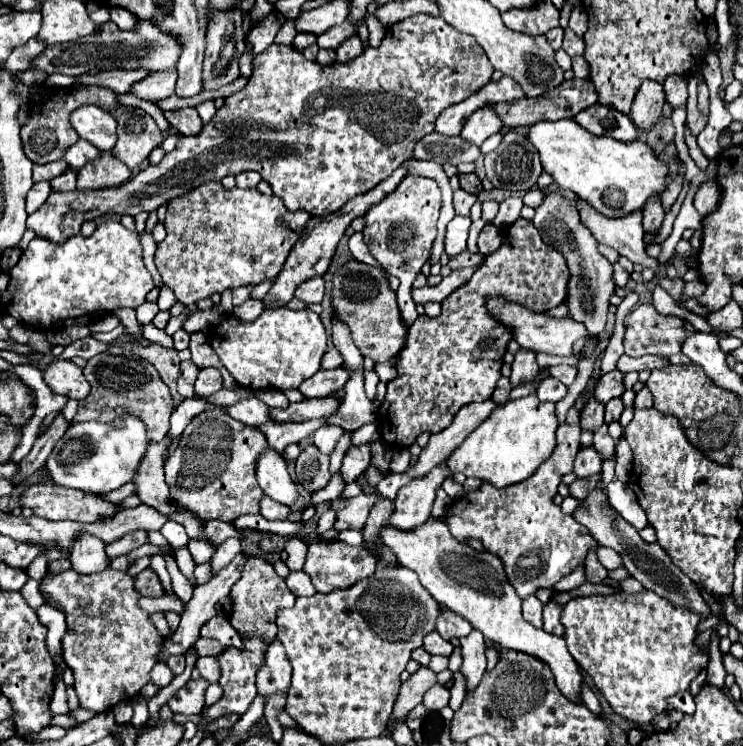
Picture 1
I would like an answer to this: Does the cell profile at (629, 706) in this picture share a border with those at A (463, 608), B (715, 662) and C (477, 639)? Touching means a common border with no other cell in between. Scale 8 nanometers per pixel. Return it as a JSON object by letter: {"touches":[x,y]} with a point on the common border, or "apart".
{"A":{"touches":[569,651]},"B":{"touches":[708,659]},"C":"apart"}

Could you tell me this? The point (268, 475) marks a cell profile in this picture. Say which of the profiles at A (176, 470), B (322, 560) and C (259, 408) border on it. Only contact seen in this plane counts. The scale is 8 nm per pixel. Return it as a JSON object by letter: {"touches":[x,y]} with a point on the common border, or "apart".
{"A":{"touches":[255,471]},"B":"apart","C":"apart"}

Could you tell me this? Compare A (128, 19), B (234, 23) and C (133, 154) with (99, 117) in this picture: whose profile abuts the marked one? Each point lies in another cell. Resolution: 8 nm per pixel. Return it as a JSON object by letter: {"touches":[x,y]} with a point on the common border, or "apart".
{"A":"apart","B":"apart","C":{"touches":[116,135]}}

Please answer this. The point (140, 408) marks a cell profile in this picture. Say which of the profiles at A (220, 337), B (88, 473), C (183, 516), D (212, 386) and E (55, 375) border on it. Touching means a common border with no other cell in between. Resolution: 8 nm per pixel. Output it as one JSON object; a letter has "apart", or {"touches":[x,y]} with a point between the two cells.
{"A":"apart","B":{"touches":[118,418]},"C":{"touches":[158,441]},"D":"apart","E":{"touches":[89,385]}}

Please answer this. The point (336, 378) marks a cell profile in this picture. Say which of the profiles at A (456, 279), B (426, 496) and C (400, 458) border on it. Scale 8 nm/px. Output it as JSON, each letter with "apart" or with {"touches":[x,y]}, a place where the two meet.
{"A":"apart","B":"apart","C":"apart"}

